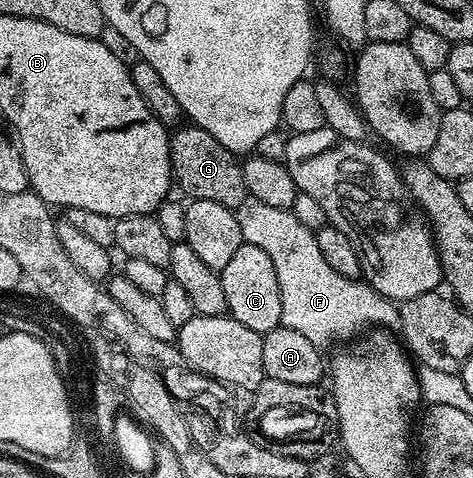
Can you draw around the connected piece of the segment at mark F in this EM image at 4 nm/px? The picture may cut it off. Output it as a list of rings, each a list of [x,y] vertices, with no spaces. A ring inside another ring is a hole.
[[[246,200],[235,213],[242,239],[255,244],[255,248],[263,248],[263,252],[271,256],[271,264],[275,264],[275,276],[279,276],[279,300],[283,304],[282,326],[295,328],[295,332],[302,333],[318,348],[325,348],[327,344],[347,340],[370,328],[398,325],[398,307],[371,289],[368,282],[339,276],[339,272],[323,260],[316,233],[301,224],[292,209],[271,208],[268,204]]]

